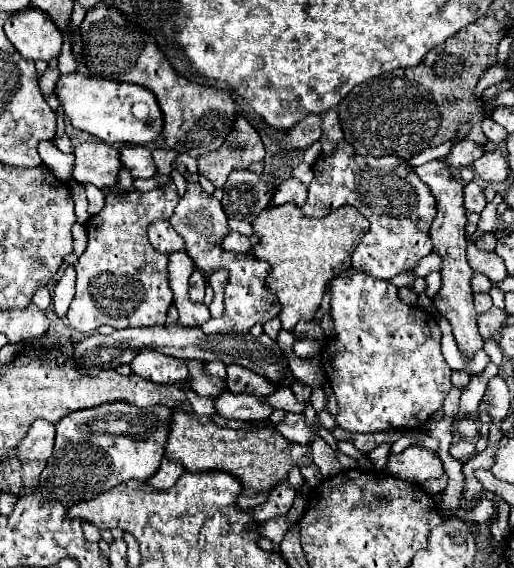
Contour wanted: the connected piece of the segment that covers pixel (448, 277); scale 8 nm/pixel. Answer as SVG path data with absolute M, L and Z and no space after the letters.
M438 159L430 161L426 165L420 165L414 171L420 177L420 181L424 181L430 187L432 195L436 197L436 209L438 209L438 215L436 215L432 227L430 227L430 237L432 237L432 245L434 245L432 251L442 257L442 269L440 269L442 287L434 295L434 305L448 319L458 347L468 357L472 357L478 349L482 349L484 341L478 333L476 311L474 311L474 305L472 305L470 279L472 279L474 271L468 267L468 261L466 261L466 231L464 231L464 227L466 227L466 209L462 205L462 187L464 185L460 181L454 181L448 163L438 161Z

